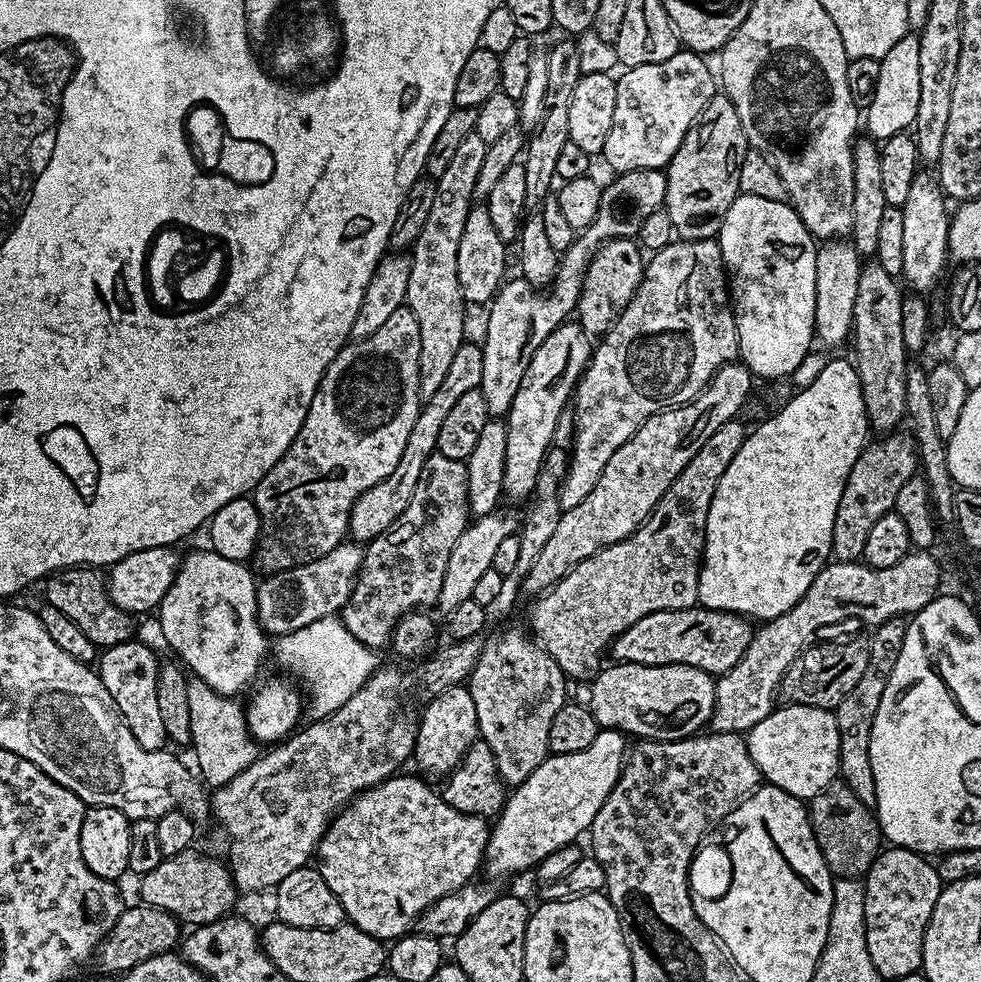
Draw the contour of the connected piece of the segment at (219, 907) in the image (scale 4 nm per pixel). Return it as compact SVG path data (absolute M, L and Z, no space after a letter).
M189 850L166 856L150 874L139 877L139 899L155 908L165 908L170 915L188 926L199 926L229 915L236 904L238 889L232 880L232 869L223 859L215 860L204 852Z

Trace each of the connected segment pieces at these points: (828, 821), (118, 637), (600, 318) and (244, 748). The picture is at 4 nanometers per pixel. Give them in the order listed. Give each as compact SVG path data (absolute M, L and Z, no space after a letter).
M834 782L826 786L810 801L808 817L812 820L812 833L833 877L863 877L882 851L880 821L876 819L875 811L860 801L849 784Z
M77 566L53 572L47 577L44 586L43 599L48 605L66 614L96 644L97 649L113 648L137 635L137 617L117 606L108 592L105 573L99 567Z
M627 236L607 240L593 252L592 259L584 269L584 281L575 311L580 328L589 338L603 337L612 329L621 312L634 298L645 267L646 256L641 245Z
M197 678L189 679L188 688L191 747L200 748L199 775L202 780L204 775L205 785L212 784L211 787L217 789L231 782L239 772L246 770L246 766L258 759L258 744L249 729L245 709L239 708L233 697L218 694L205 680Z

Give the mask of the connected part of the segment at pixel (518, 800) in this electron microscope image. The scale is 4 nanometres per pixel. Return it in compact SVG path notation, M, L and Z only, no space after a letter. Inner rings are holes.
M605 728L586 746L586 750L574 754L552 754L537 766L525 781L511 789L505 799L504 809L495 817L488 834L488 849L484 851L486 872L492 876L512 876L515 872L535 869L536 865L546 858L546 854L554 854L562 846L579 841L580 835L591 829L598 810L606 802L606 798L620 781L620 773L626 767L625 733L614 728Z

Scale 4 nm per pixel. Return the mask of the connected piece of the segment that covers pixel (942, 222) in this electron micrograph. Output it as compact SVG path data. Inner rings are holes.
M917 175L910 186L910 194L906 197L902 214L902 280L909 284L916 294L928 294L928 291L940 280L944 272L944 263L949 263L948 226L950 208L947 208L946 197L935 183Z

